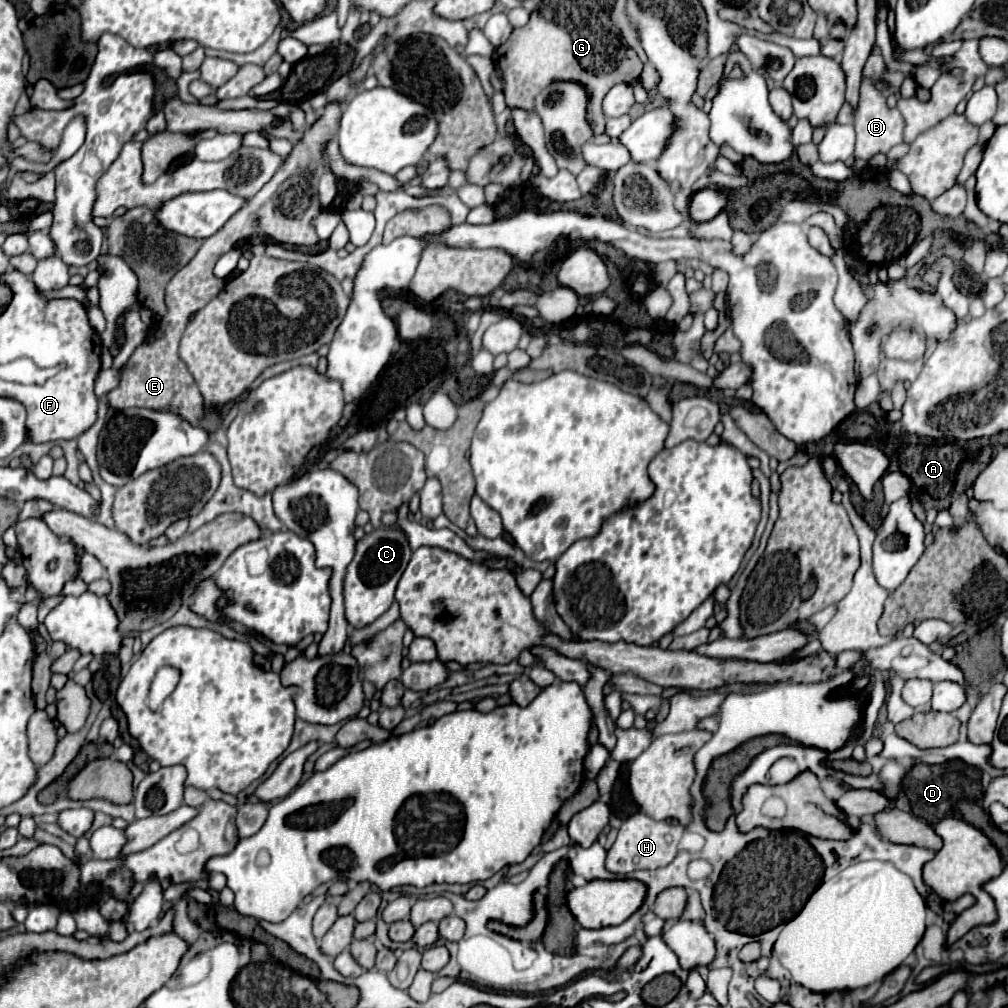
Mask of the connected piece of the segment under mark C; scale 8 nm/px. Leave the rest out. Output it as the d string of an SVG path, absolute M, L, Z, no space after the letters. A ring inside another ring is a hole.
M380 527L368 533L362 541L356 543L356 555L348 565L348 573L344 579L344 603L346 603L346 619L352 627L360 629L376 621L394 601L396 583L410 561L410 547L402 531L394 527Z

